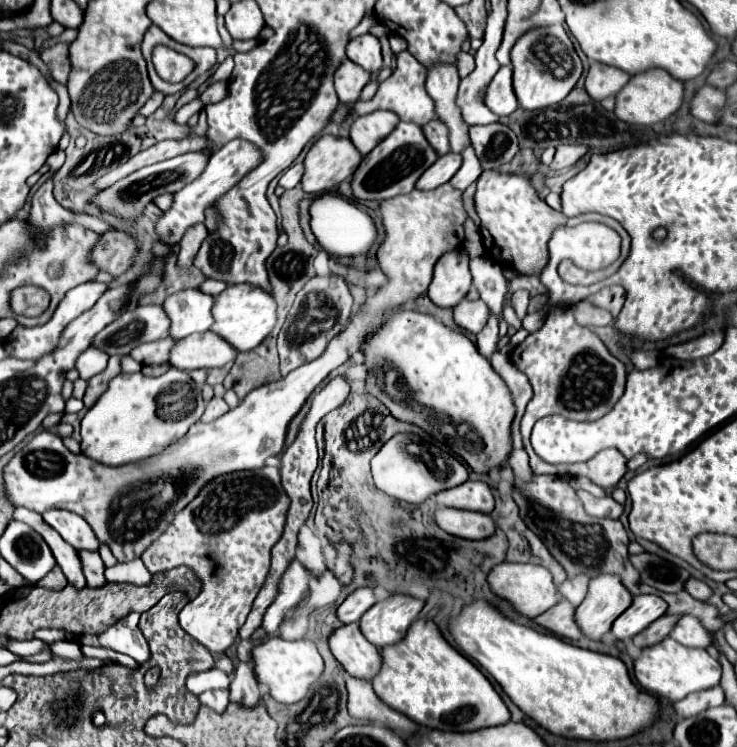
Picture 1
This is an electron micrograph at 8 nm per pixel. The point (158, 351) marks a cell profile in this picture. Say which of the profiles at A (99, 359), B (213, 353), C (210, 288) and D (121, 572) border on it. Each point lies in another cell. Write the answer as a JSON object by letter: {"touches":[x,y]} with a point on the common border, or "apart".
{"A":"apart","B":{"touches":[169,349]},"C":"apart","D":"apart"}

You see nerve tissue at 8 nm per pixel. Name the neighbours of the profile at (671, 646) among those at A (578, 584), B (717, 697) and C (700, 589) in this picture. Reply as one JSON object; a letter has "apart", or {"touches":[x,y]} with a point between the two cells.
{"A":"apart","B":{"touches":[696,690]},"C":"apart"}

